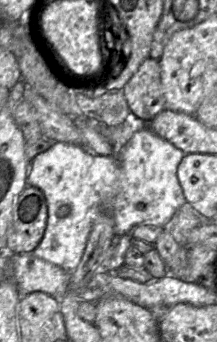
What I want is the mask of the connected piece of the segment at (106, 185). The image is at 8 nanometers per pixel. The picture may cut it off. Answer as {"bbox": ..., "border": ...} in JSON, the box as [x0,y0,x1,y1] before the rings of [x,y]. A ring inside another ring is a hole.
{"bbox":[27,123,186,272],"border":[[[137,123],[138,129],[126,146],[115,156],[91,155],[81,145],[55,142],[47,151],[38,154],[30,163],[27,186],[40,189],[46,198],[48,218],[44,236],[33,254],[73,272],[84,253],[95,220],[100,214],[108,214],[114,220],[115,238],[101,264],[101,272],[115,272],[125,264],[125,254],[131,246],[131,231],[142,224],[165,226],[174,213],[186,203],[177,177],[177,168],[186,155],[167,140],[161,138],[146,123]]]}

